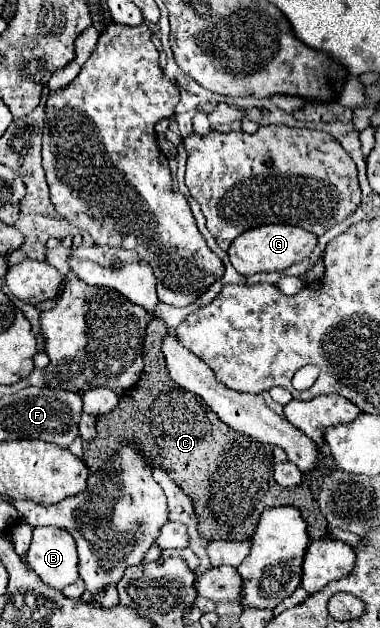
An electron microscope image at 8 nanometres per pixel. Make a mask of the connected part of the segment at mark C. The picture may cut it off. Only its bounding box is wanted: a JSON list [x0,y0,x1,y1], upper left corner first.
[83,318,327,542]

